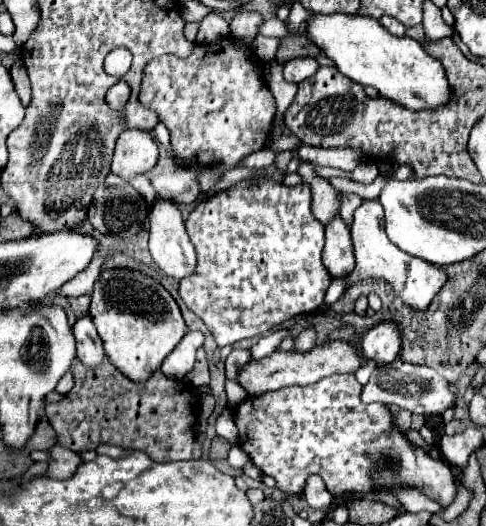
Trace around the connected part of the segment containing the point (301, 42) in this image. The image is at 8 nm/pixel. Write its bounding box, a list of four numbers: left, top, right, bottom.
[275,35,321,63]

